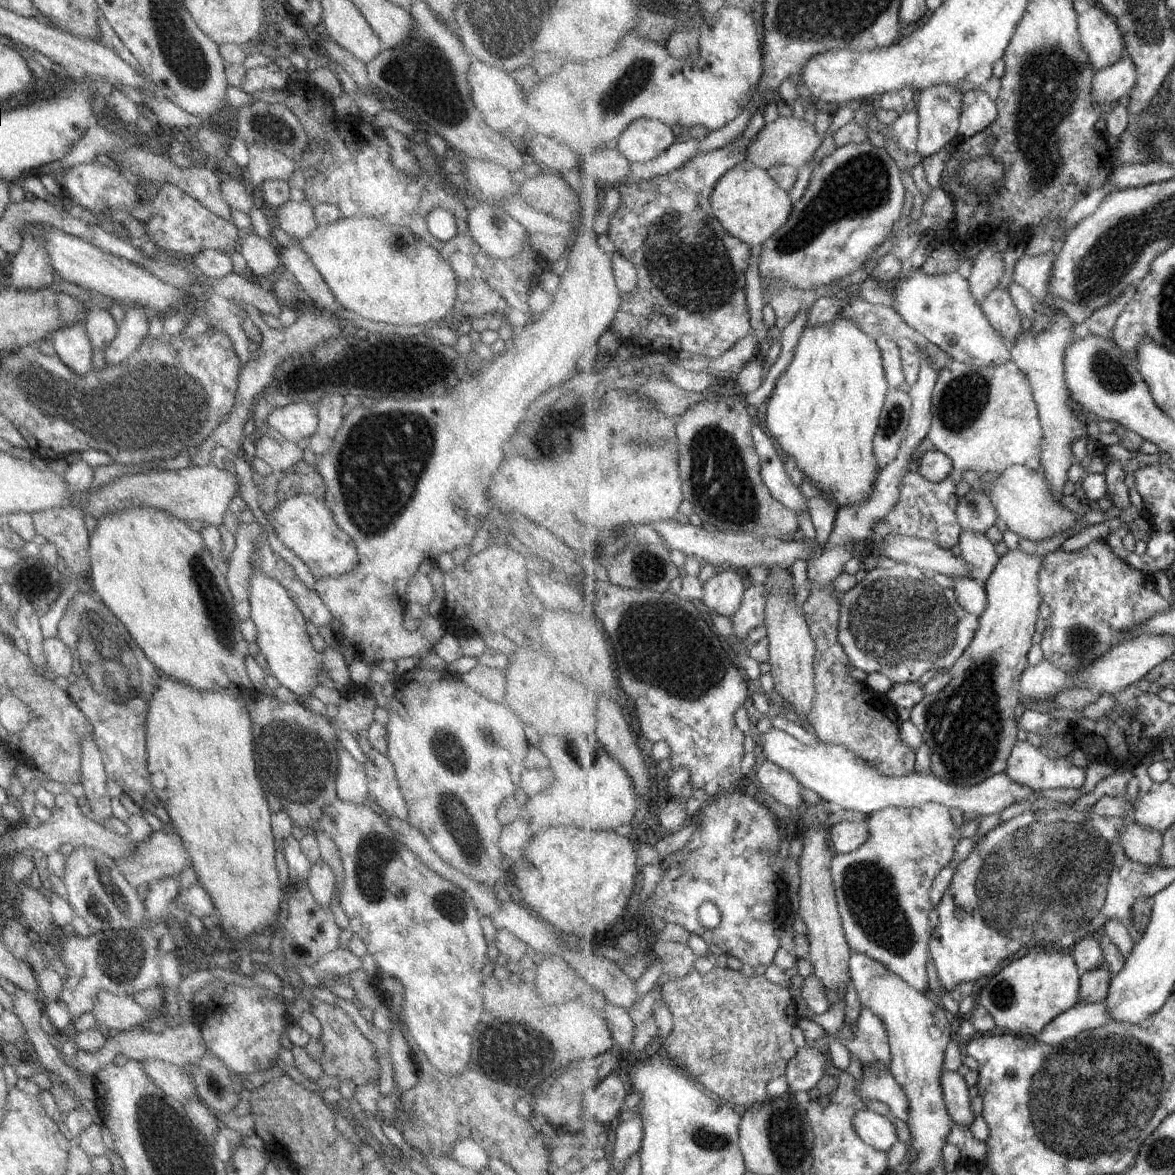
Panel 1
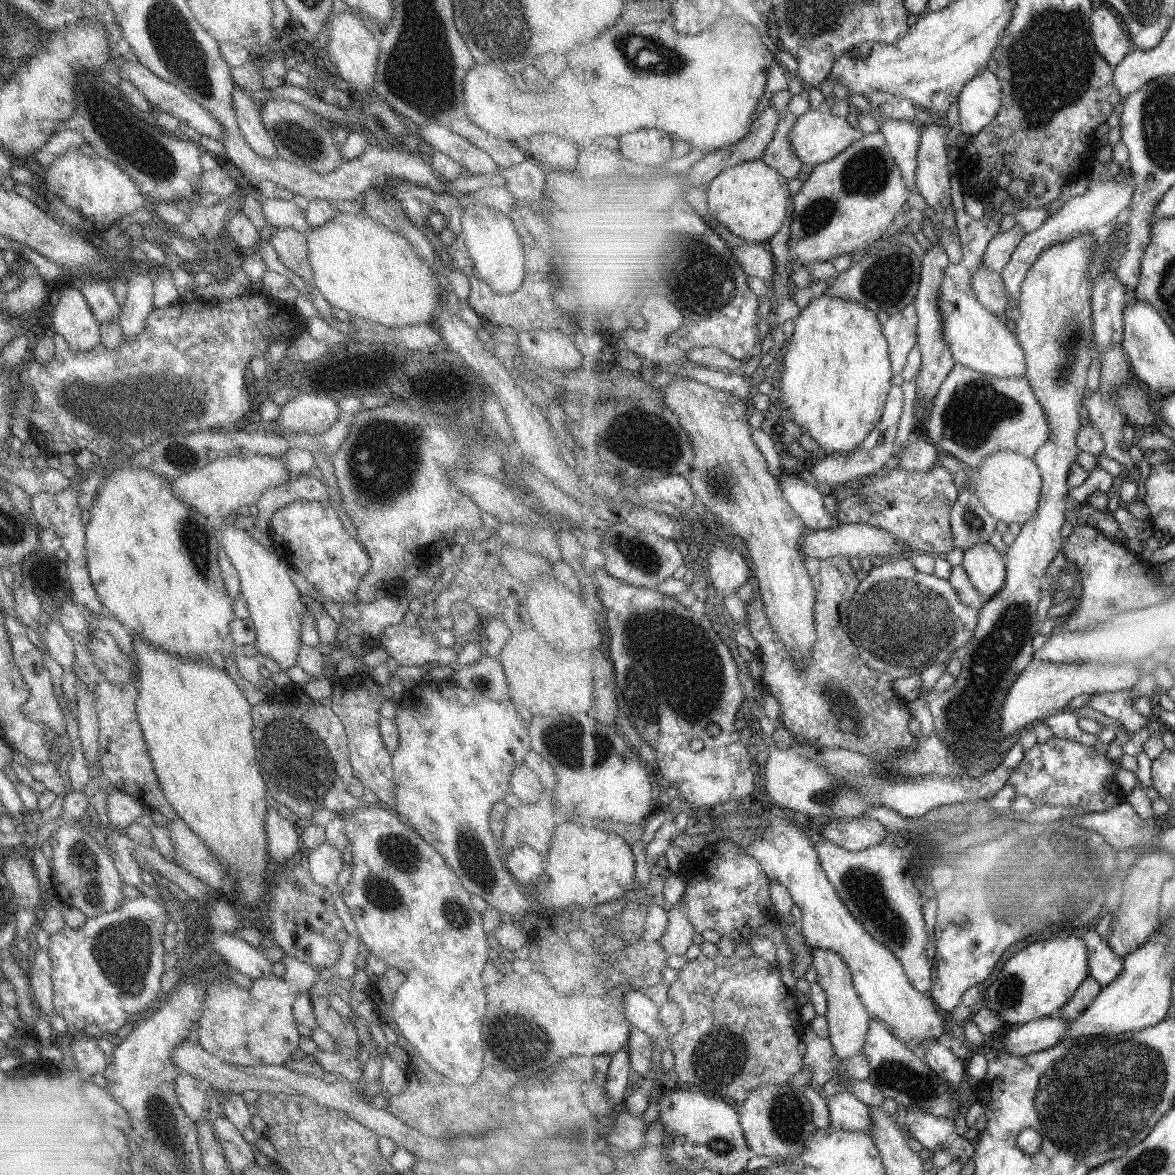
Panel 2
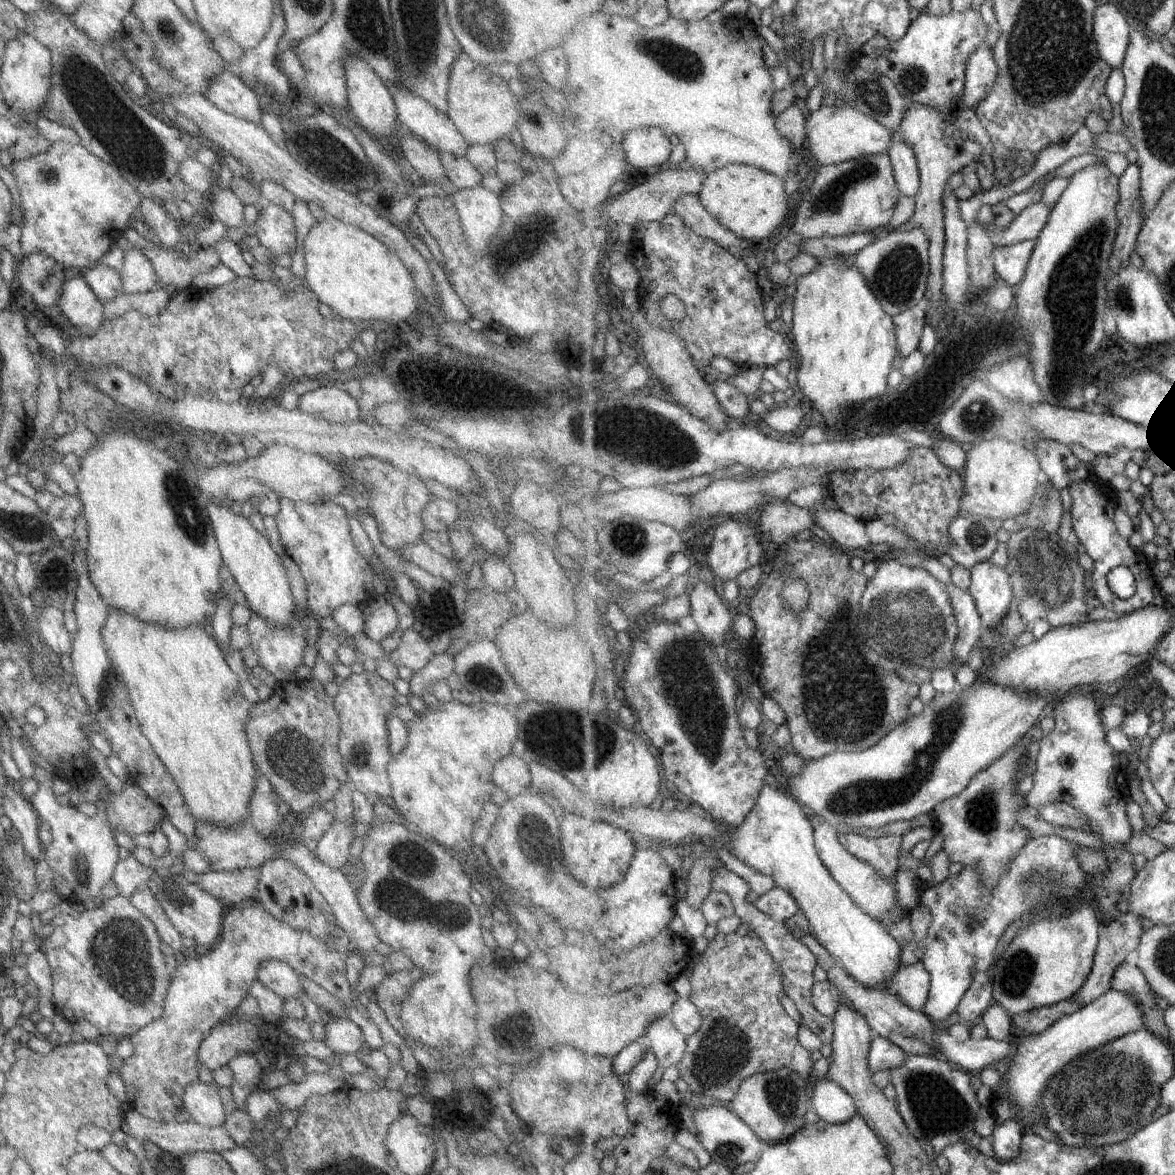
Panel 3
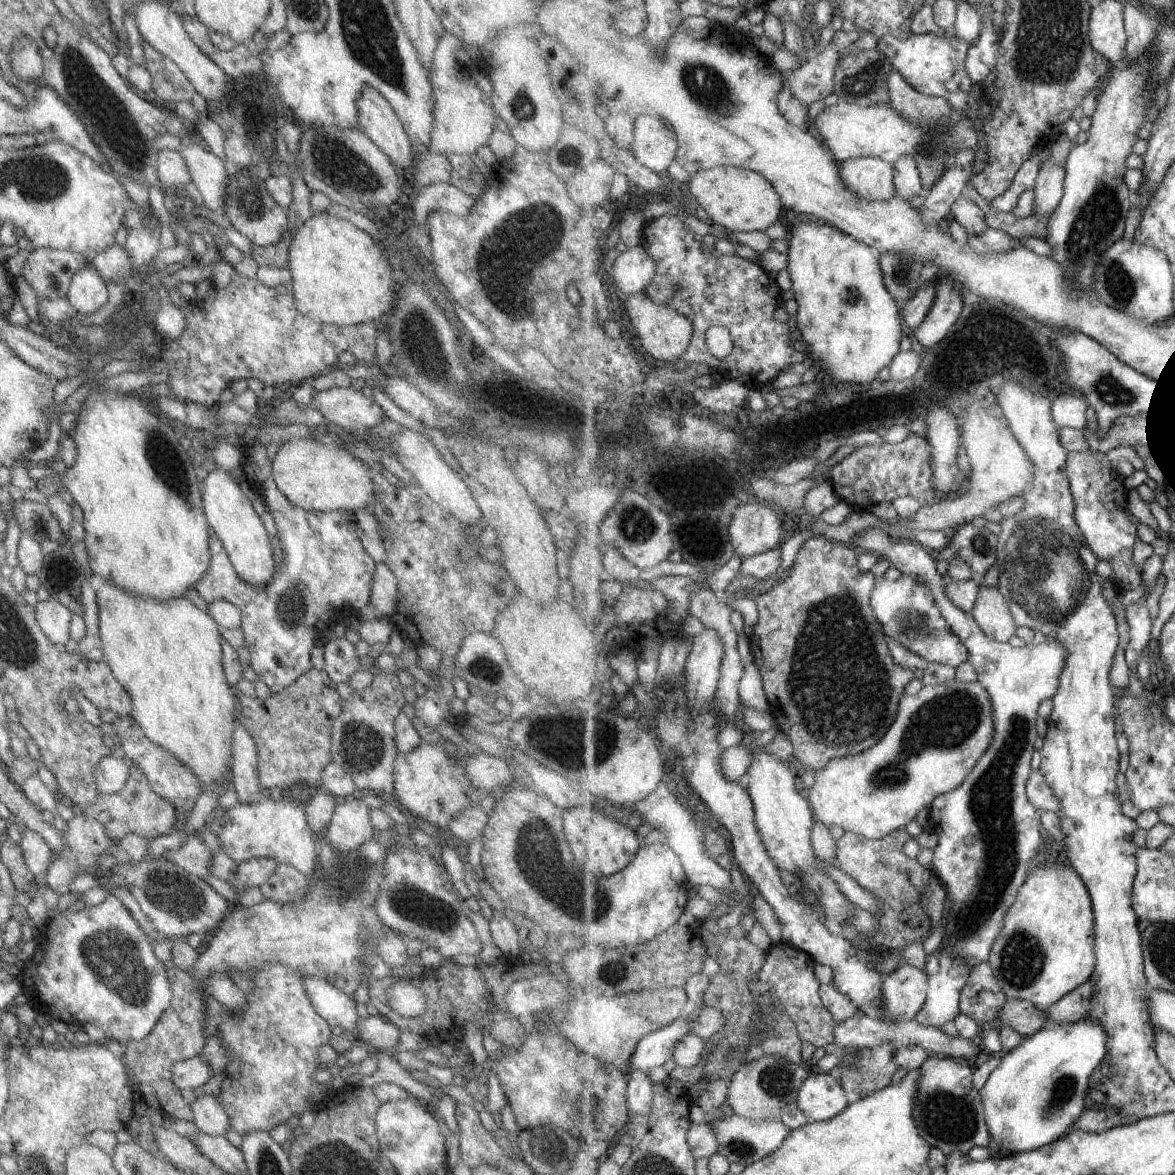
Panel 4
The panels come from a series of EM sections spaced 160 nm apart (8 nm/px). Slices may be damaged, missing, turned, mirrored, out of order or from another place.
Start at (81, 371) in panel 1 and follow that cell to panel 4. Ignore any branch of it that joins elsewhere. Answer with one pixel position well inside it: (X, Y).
(86, 293)

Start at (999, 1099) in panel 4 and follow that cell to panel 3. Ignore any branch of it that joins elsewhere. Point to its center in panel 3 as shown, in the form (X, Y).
(1041, 1058)

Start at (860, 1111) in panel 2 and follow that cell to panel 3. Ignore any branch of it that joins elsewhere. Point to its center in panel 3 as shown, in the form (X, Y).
(832, 1103)

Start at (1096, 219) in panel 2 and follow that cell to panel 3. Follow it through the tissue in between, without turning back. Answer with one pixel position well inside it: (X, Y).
(1012, 262)

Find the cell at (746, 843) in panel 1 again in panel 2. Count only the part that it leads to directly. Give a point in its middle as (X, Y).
(726, 890)

